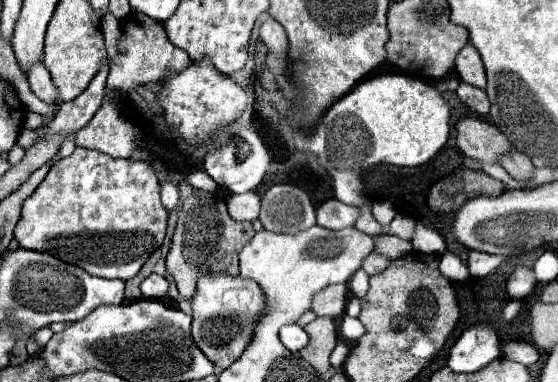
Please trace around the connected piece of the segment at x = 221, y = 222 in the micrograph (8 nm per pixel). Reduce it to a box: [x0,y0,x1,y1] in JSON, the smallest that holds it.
[165,190,255,300]

